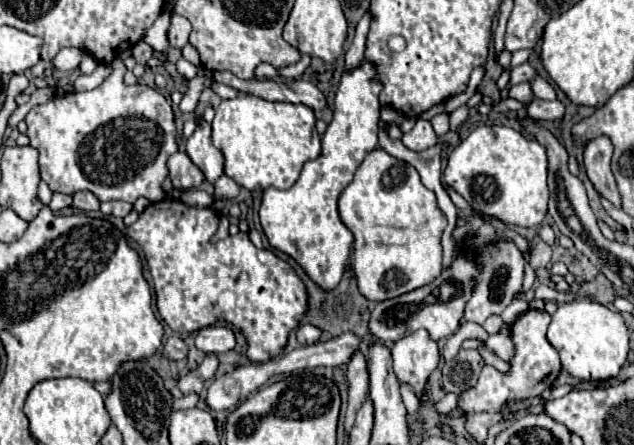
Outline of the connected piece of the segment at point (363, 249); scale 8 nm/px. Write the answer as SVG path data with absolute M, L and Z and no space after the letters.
M382 148L372 150L354 174L354 180L346 186L338 200L342 222L354 234L352 270L360 292L372 302L384 302L426 284L432 284L442 274L442 232L446 228L446 216L436 204L436 194L428 190L414 166L386 154Z

